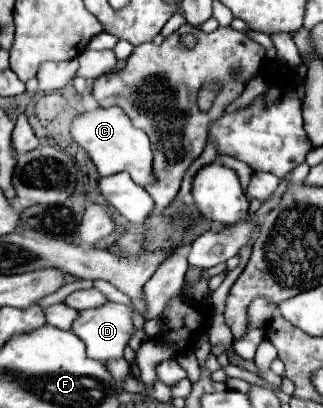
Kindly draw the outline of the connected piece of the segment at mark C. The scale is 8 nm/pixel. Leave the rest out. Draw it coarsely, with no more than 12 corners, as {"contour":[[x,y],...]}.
{"contour":[[120,107],[72,119],[100,175],[148,185],[152,147]]}

